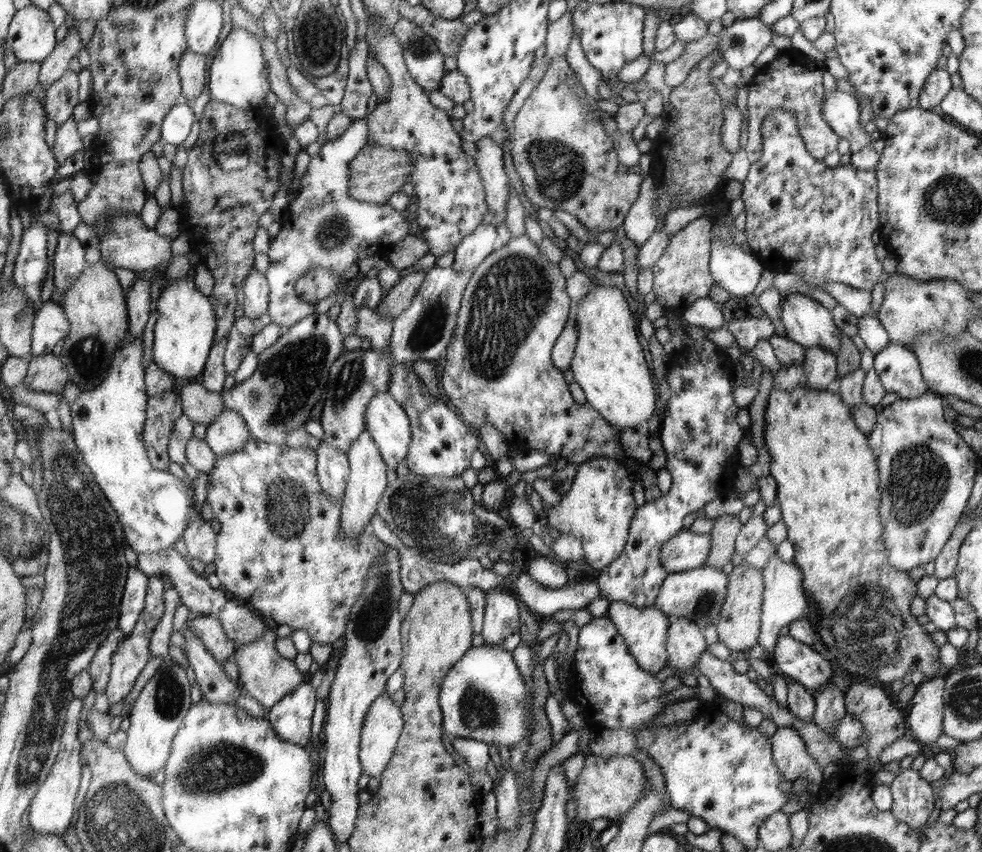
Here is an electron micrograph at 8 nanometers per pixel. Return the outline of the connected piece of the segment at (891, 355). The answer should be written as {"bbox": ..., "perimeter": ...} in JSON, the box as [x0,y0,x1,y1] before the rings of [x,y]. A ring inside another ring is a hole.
{"bbox":[874,344,931,398],"perimeter":[[[889,344],[874,357],[874,371],[878,374],[878,379],[886,392],[898,394],[898,398],[918,398],[922,394],[931,392],[930,387],[926,387],[920,371],[920,362],[918,362],[915,352],[906,346],[899,344]]]}

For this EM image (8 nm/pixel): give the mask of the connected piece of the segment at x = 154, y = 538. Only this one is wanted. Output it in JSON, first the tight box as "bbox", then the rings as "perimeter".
{"bbox":[69,336,192,554],"perimeter":[[[131,336],[126,338],[119,348],[115,350],[113,356],[113,362],[110,366],[110,369],[104,374],[104,379],[98,387],[94,387],[92,391],[86,391],[81,393],[81,395],[75,400],[75,402],[69,403],[71,416],[72,416],[72,431],[77,443],[77,449],[81,451],[82,458],[85,459],[85,463],[90,467],[90,470],[93,470],[94,478],[98,483],[98,486],[101,487],[102,494],[105,494],[105,497],[109,499],[109,503],[114,507],[114,511],[118,514],[118,519],[121,520],[121,527],[124,530],[125,537],[129,539],[129,545],[136,554],[152,554],[154,552],[160,552],[161,550],[170,549],[173,547],[174,543],[180,539],[185,530],[189,526],[190,516],[192,509],[190,504],[192,504],[192,494],[186,483],[182,483],[180,479],[174,478],[172,473],[164,472],[164,470],[158,470],[152,465],[152,460],[149,458],[148,450],[144,450],[145,442],[140,440],[140,434],[142,434],[142,428],[144,426],[144,420],[147,420],[147,406],[146,402],[149,402],[146,392],[144,392],[144,367],[142,364],[142,349],[143,339],[142,336]]]}

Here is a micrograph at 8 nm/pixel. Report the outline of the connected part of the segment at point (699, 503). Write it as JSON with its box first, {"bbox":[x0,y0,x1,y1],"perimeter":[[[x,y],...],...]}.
{"bbox":[593,325,745,608],"perimeter":[[[689,325],[685,334],[694,340],[689,344],[692,356],[698,356],[700,364],[712,372],[708,372],[704,380],[708,390],[702,390],[702,386],[694,390],[694,402],[688,402],[688,392],[674,392],[666,406],[666,416],[660,422],[659,437],[666,452],[666,470],[673,478],[672,486],[668,494],[637,508],[623,553],[593,577],[598,583],[600,596],[638,608],[653,606],[664,579],[670,573],[660,562],[662,545],[684,530],[682,521],[686,515],[704,509],[704,505],[715,498],[734,492],[733,483],[740,464],[737,446],[745,429],[736,421],[739,407],[734,401],[734,378],[726,370],[720,370],[727,356],[717,342],[706,337],[702,327]]]}

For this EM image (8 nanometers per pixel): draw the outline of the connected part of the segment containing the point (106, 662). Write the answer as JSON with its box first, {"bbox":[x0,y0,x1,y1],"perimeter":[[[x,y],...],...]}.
{"bbox":[86,627,126,693],"perimeter":[[[119,627],[113,628],[95,652],[86,672],[90,673],[92,677],[93,690],[96,693],[105,692],[111,673],[114,653],[117,651],[119,644],[125,639],[125,636],[126,634]]]}

